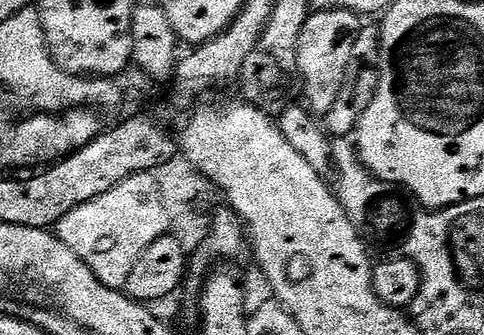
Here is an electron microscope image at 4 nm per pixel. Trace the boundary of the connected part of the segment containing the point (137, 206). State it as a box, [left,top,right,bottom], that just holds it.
[54,173,170,289]

